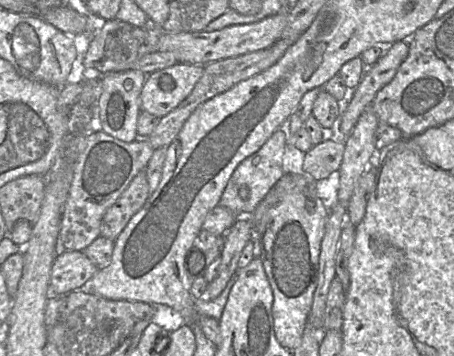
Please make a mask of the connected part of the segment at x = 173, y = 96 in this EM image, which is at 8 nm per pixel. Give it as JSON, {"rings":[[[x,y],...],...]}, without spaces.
{"rings":[[[176,63],[151,73],[140,95],[142,111],[164,117],[188,97],[203,72],[202,65]]]}

